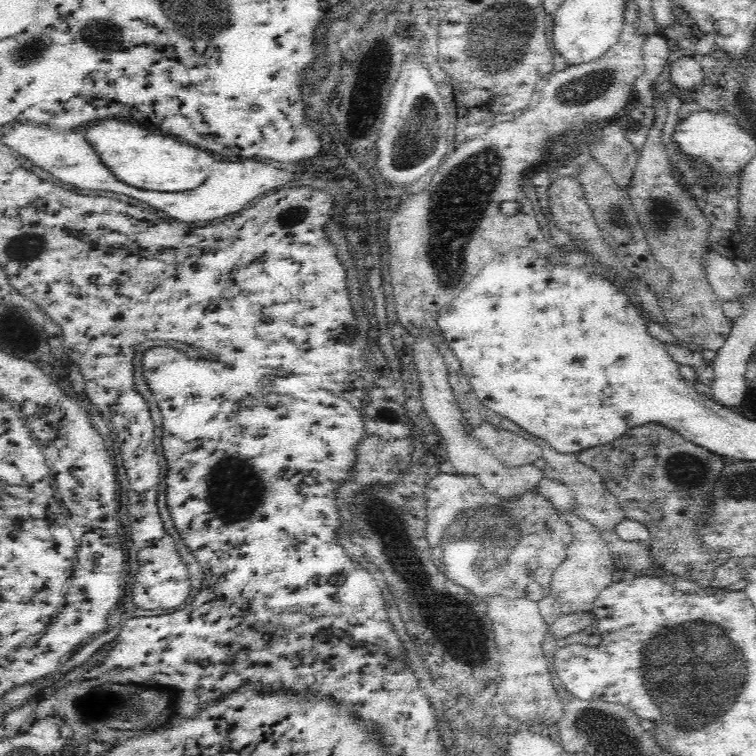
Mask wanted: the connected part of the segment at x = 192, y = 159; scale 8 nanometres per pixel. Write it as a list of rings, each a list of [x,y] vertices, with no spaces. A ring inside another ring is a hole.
[[[106,120],[90,130],[86,130],[84,137],[88,139],[90,147],[102,158],[102,164],[110,168],[110,172],[124,184],[136,186],[142,190],[154,192],[182,192],[198,188],[210,174],[214,164],[214,154],[196,150],[194,146],[184,146],[172,138],[148,134],[146,130],[130,124],[122,124],[118,120]]]

